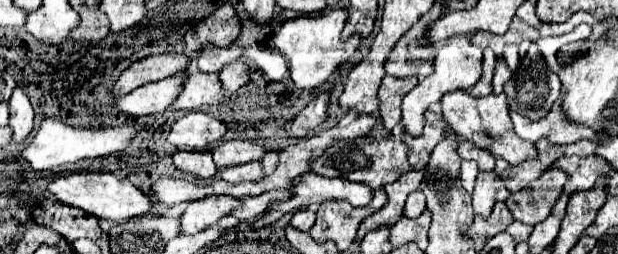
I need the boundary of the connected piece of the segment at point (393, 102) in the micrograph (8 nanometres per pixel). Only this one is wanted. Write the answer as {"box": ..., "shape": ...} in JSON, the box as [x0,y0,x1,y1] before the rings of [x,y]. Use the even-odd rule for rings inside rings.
{"box":[379,75,417,131],"shape":[[[385,75],[379,87],[379,117],[387,131],[391,131],[401,121],[401,99],[415,85],[417,85],[415,77],[399,79]]]}

